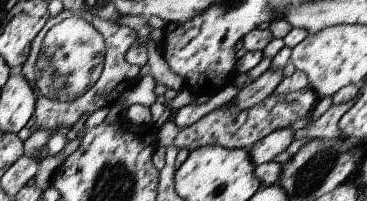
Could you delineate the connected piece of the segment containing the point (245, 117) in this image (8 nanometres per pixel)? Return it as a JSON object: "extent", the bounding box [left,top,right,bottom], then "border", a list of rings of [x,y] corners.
{"extent":[159,85,319,153],"border":[[[307,85],[306,88],[296,92],[266,97],[264,101],[261,100],[261,103],[244,112],[235,110],[230,102],[227,102],[185,128],[176,129],[174,122],[165,121],[159,127],[159,146],[167,147],[169,145],[177,147],[177,149],[187,149],[189,153],[199,149],[199,147],[207,147],[208,145],[213,147],[219,145],[219,147],[225,149],[249,149],[259,139],[267,137],[272,131],[287,128],[289,125],[293,125],[295,121],[303,119],[305,115],[310,115],[318,101],[319,98],[315,91]]]}

